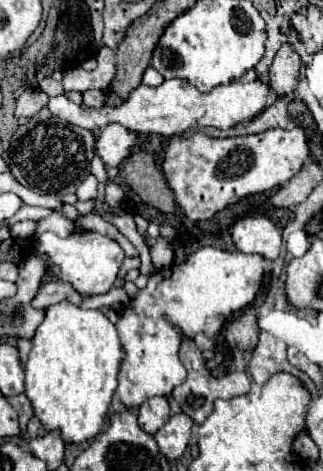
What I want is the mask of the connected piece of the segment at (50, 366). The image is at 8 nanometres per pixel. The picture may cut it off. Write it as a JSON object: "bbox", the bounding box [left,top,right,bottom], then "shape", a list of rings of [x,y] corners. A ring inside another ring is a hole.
{"bbox":[25,302,123,444],"shape":[[[61,302],[47,308],[45,320],[37,328],[31,344],[33,348],[25,364],[25,394],[43,428],[47,432],[59,430],[65,444],[83,444],[97,436],[105,424],[105,416],[117,388],[119,366],[123,362],[123,346],[115,326],[101,310],[81,310],[69,302]]]}

